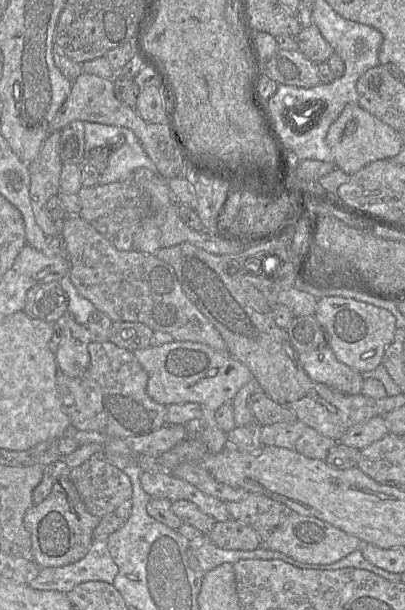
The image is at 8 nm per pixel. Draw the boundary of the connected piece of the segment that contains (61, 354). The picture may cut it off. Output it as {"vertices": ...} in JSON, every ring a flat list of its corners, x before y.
{"vertices":[[67,311,55,324,63,332,62,341,55,353,57,366,65,375,72,378,79,377,90,364,88,344,91,337,87,324,78,324]]}

